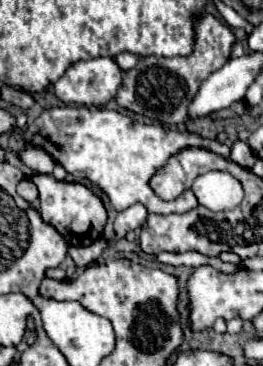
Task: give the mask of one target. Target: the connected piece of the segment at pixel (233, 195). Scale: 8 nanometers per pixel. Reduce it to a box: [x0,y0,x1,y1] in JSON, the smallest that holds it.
[191,172,243,210]

